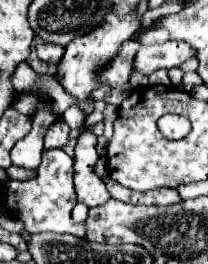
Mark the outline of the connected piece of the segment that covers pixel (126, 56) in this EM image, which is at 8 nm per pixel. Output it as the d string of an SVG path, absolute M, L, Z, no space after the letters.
M126 41L122 45L118 57L102 73L102 87L92 93L92 99L104 99L106 103L112 103L116 107L120 105L120 101L130 93L128 77L132 71L136 49L140 49L138 41Z

